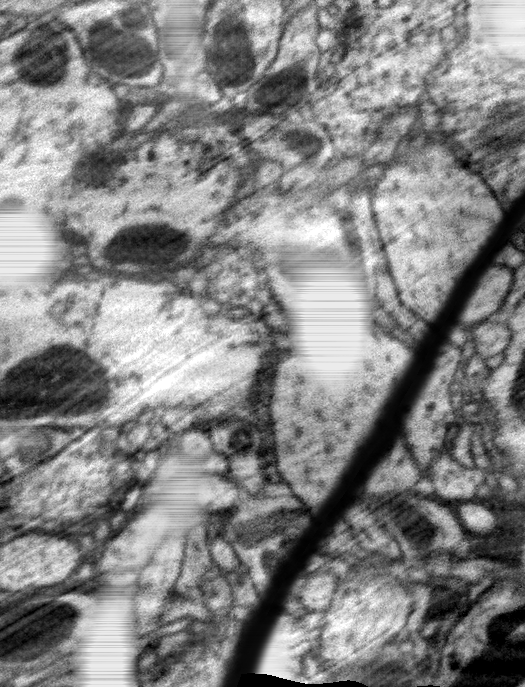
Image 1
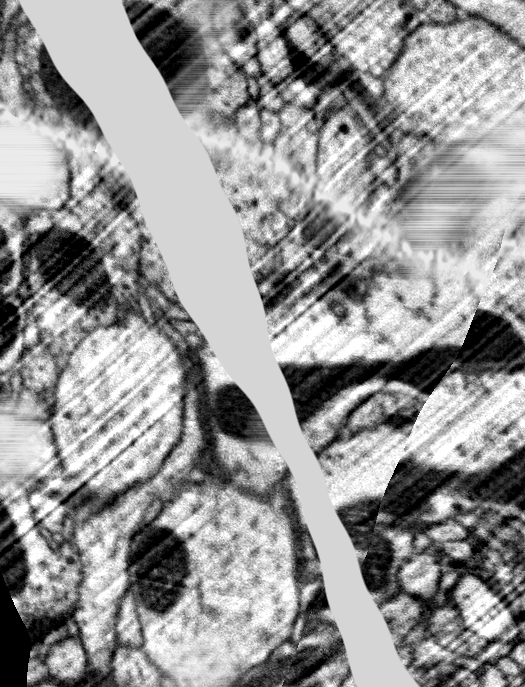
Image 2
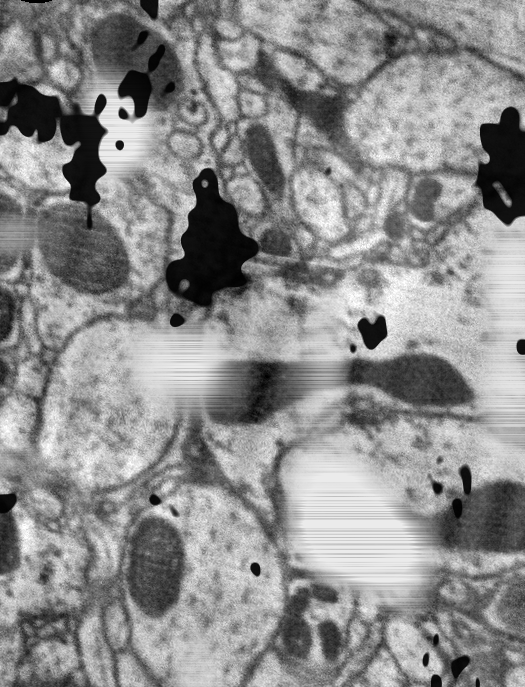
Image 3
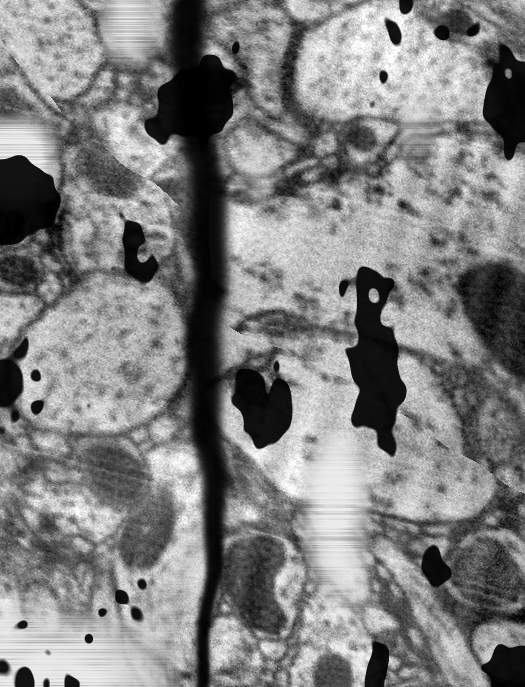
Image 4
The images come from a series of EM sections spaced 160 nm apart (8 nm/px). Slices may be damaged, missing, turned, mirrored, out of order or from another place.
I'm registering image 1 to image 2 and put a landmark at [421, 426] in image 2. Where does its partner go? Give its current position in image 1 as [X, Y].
[195, 332]

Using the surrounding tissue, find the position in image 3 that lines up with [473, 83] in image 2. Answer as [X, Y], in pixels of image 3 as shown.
[463, 97]

